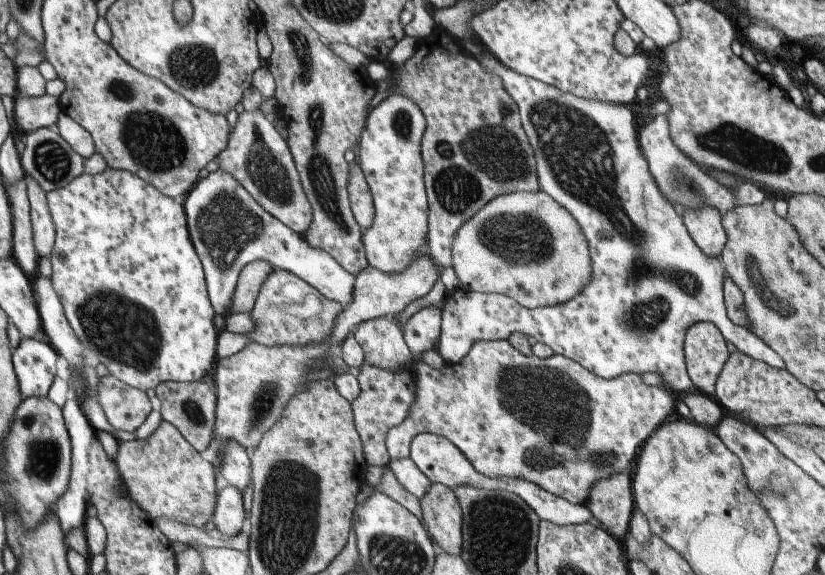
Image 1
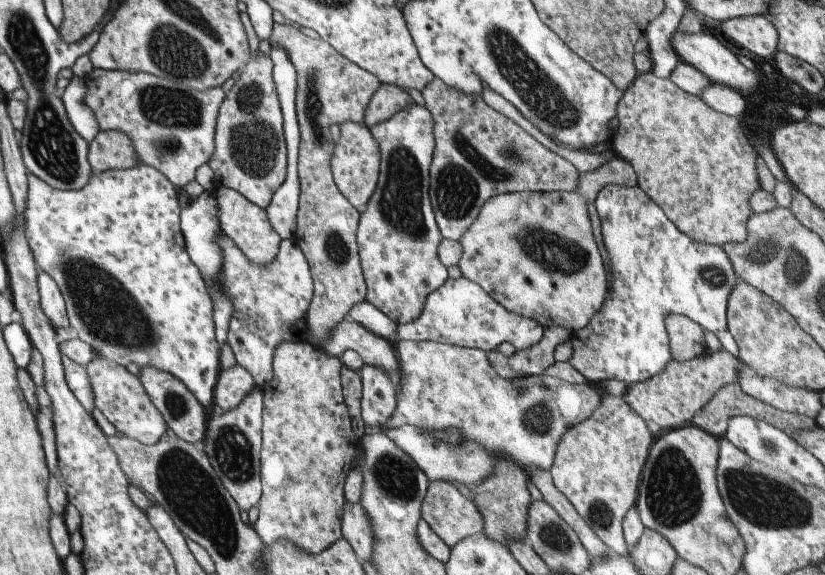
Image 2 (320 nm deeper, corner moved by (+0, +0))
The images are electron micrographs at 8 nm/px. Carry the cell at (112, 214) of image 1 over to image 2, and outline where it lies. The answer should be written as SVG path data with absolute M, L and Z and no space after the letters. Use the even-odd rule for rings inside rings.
M137 165L130 169L113 169L100 172L99 174L90 174L87 184L76 191L60 191L49 186L46 182L39 180L34 174L26 174L26 197L24 202L24 237L35 260L36 266L41 268L42 272L48 274L51 280L58 286L61 293L68 323L77 336L83 342L86 342L93 348L96 356L104 356L110 361L124 366L128 362L136 364L139 370L144 366L152 366L159 370L172 374L177 380L180 380L191 394L204 406L208 412L212 408L213 387L217 380L220 370L218 360L219 349L217 348L216 338L214 337L214 324L212 321L212 300L208 290L201 278L197 267L191 262L184 247L184 238L180 229L180 204L178 203L178 192L168 178L158 170L147 165Z

